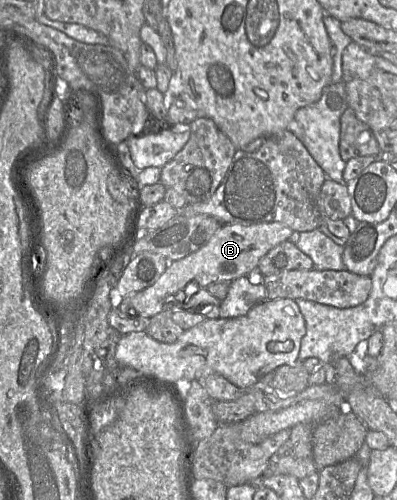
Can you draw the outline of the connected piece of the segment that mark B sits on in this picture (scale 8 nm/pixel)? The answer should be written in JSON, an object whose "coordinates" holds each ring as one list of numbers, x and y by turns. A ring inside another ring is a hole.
{"coordinates":[[279,222,252,225,222,224,204,246,180,260,169,262,165,272,153,285,117,301,117,308,128,318,152,318,177,305,175,294,179,290,185,290,192,281,197,282,201,288,206,288,215,282,232,282,247,276,269,250,289,240,292,233,291,228]]}

